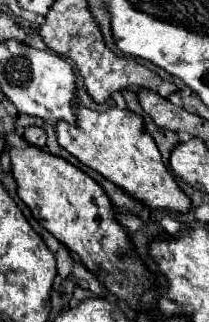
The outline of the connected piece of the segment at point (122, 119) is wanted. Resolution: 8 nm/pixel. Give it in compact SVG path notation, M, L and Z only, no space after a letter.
M72 105L72 111L76 115L74 123L62 119L56 121L58 143L68 153L72 153L86 167L98 171L102 177L154 209L172 209L180 213L190 209L190 199L164 167L160 151L152 135L146 131L140 115L118 107L98 113L84 105Z

